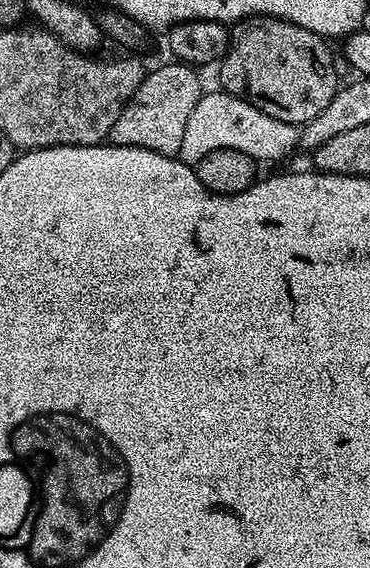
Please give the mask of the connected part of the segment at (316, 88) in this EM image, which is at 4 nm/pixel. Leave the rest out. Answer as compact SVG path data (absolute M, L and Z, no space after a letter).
M251 16L245 20L240 20L230 32L231 44L227 54L218 65L220 71L220 84L219 87L223 91L228 92L232 96L242 96L244 99L249 100L255 108L262 110L262 114L270 114L270 118L279 118L282 122L290 122L297 126L303 126L311 122L312 119L318 117L322 110L326 110L331 104L338 89L336 83L336 64L332 61L332 52L328 49L329 41L325 37L314 34L310 30L302 30L302 26L298 26L294 22L286 22L282 18L274 18L273 16Z

